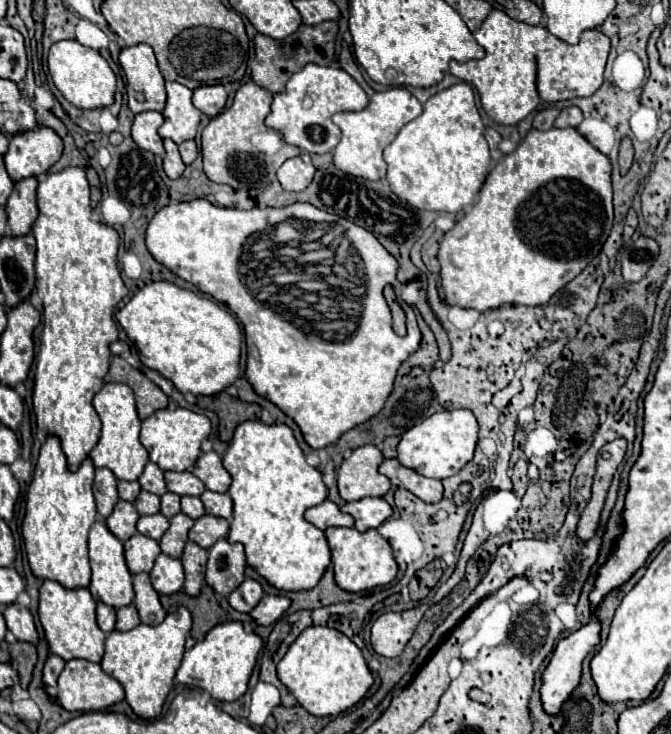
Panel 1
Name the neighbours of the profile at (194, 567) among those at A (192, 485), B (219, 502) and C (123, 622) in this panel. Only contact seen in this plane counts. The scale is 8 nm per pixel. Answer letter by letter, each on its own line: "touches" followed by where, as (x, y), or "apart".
A: apart
B: apart
C: apart

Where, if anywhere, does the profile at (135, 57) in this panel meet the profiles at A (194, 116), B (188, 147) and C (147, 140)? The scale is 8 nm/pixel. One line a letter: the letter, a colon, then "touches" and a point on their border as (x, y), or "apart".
A: touches (166, 96)
B: apart
C: touches (147, 111)

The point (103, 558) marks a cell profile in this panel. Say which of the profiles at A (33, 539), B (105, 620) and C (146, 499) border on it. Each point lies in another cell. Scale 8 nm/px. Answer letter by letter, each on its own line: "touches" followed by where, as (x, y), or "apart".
A: touches (88, 552)
B: touches (106, 604)
C: apart

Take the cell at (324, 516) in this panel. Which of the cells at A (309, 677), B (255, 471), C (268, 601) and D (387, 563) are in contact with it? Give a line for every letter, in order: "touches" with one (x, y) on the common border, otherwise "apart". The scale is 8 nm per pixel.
A: apart
B: touches (310, 521)
C: apart
D: touches (338, 526)

